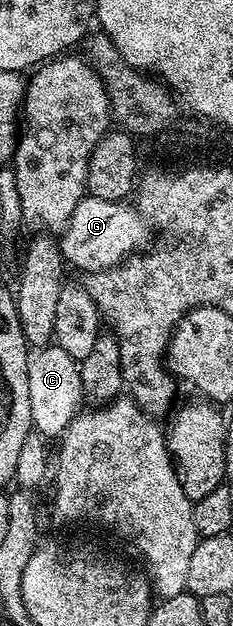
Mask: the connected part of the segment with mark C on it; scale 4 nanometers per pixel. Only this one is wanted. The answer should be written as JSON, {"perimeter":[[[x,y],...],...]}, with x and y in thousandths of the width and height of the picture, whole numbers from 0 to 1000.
{"perimeter":[[[202,551],[142,559],[120,569],[120,631],[129,671],[142,684],[206,701],[262,696],[339,658],[352,629],[352,593],[339,578],[275,558]]]}

